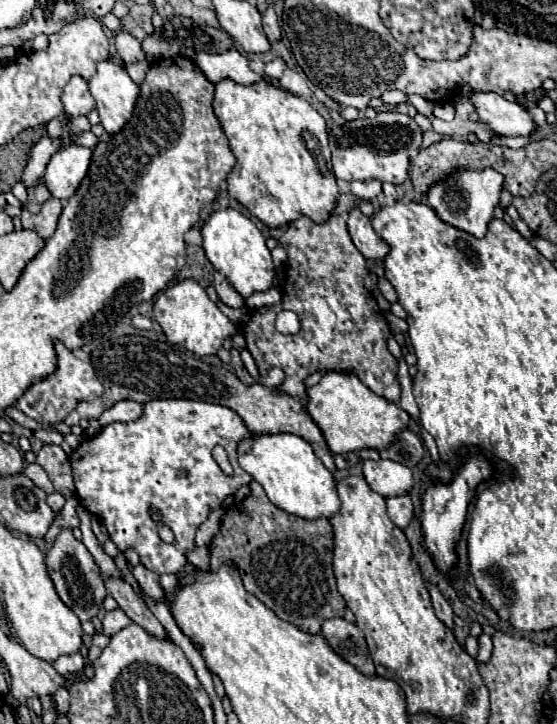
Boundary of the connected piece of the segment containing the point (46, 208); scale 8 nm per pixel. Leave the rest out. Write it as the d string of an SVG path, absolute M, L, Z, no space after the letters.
M50 197L50 199L42 205L40 213L34 215L34 213L31 213L28 209L22 211L22 227L24 227L24 229L34 229L42 239L50 239L50 237L54 235L54 231L56 231L56 223L58 223L58 219L60 219L60 211L62 211L60 199Z

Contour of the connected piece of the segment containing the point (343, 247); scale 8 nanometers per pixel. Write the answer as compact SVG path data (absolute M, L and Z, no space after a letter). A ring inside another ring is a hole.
M332 215L326 223L312 223L312 219L300 217L298 221L292 221L288 225L284 235L280 237L280 243L284 245L284 249L288 253L286 283L284 283L284 289L282 289L282 301L272 305L272 307L256 309L252 313L252 317L246 323L242 323L242 335L246 339L246 349L254 357L260 375L266 377L270 367L282 367L284 373L286 373L286 379L280 385L280 389L284 393L288 393L288 395L306 399L304 379L308 375L312 375L316 371L350 371L350 373L358 375L362 379L362 383L366 387L370 387L376 395L388 399L390 403L398 403L398 399L400 399L400 385L396 381L398 361L394 359L394 355L386 347L386 339L390 335L390 327L388 327L388 321L386 321L384 313L380 311L376 299L370 295L368 289L364 289L364 277L368 273L366 261L364 261L362 253L354 247L352 239L350 239L350 235L346 231L344 217ZM334 291L338 291L346 299L346 303L350 303L358 311L352 311L352 315L334 315L334 309L328 303L330 301L328 297ZM284 309L294 311L298 315L300 323L302 323L300 331L296 335L282 335L274 327L276 315L280 311L284 311Z

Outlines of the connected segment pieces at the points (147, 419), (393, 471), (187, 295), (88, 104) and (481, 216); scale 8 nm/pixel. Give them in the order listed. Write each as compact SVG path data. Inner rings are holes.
M156 399L144 403L144 413L136 421L128 423L108 423L102 427L98 435L92 439L84 439L72 453L70 453L70 467L76 485L78 501L96 515L104 527L108 529L110 539L118 545L120 551L132 547L138 551L140 561L146 569L154 573L178 573L188 563L186 555L196 549L194 535L202 521L206 521L208 513L224 503L226 497L234 495L242 485L248 485L252 477L238 465L236 461L236 447L238 441L248 437L250 431L246 429L244 421L228 407L214 405L206 401L190 401L190 399ZM222 445L228 453L232 463L234 475L228 477L212 457L212 449ZM186 469L188 477L180 479L178 471ZM148 507L156 507L162 513L162 521L172 529L176 543L168 545L158 537L156 523L148 515Z
M366 459L362 463L362 471L364 471L368 485L382 497L404 495L410 491L414 483L412 469L390 459L378 459L378 461Z
M182 279L160 291L154 299L154 319L160 323L170 343L182 345L200 357L214 355L222 347L224 339L236 333L236 323L210 301L206 289L194 279Z
M74 75L68 85L62 91L62 103L64 103L64 113L72 117L88 115L94 109L94 99L88 91L86 81L80 75Z
M458 167L448 179L438 181L428 189L428 205L448 225L454 225L474 237L484 237L488 223L494 215L494 207L500 201L502 189L504 189L504 177L498 171L494 171L490 167L486 167L486 169Z

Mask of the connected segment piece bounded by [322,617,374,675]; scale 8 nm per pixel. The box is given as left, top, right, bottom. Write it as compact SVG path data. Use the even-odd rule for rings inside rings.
M342 617L326 619L322 623L322 635L340 657L344 657L364 675L374 675L374 663L364 641L364 633L356 627L356 623L348 623Z

